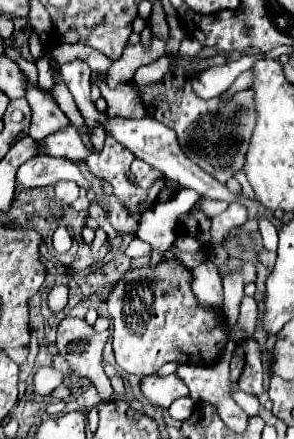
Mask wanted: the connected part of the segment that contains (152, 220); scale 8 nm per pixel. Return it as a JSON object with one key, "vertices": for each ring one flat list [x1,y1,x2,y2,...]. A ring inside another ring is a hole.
{"vertices":[[182,189,168,203,154,203,142,213,136,235,152,245,152,255,162,255,176,239,176,225,182,213,188,213,196,203,196,191]]}

